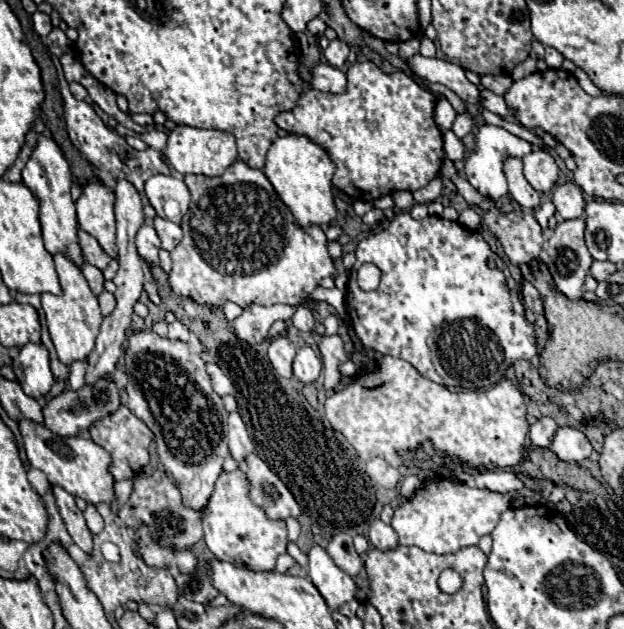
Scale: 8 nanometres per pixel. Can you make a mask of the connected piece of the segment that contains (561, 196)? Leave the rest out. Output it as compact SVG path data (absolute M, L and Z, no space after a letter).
M568 181L568 183L562 183L554 189L552 193L552 203L556 205L556 211L562 219L578 219L584 215L584 197L582 197L582 189Z

